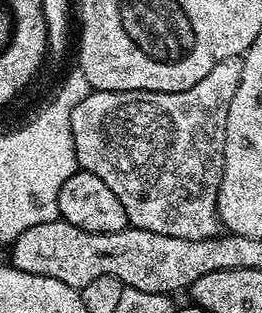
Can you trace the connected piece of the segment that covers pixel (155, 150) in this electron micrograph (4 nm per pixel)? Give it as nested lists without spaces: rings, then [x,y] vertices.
[[[242,57],[221,60],[221,64],[213,67],[213,72],[205,76],[205,80],[197,80],[193,88],[185,88],[185,92],[153,92],[152,90],[92,90],[73,108],[71,113],[71,131],[75,145],[75,160],[82,169],[87,170],[97,180],[105,180],[109,189],[125,204],[127,221],[136,230],[161,232],[161,236],[181,236],[181,240],[205,240],[218,235],[221,230],[217,196],[223,179],[223,145],[225,144],[225,124],[229,116],[229,104],[233,104],[233,95],[237,92],[237,84],[241,84]]]

